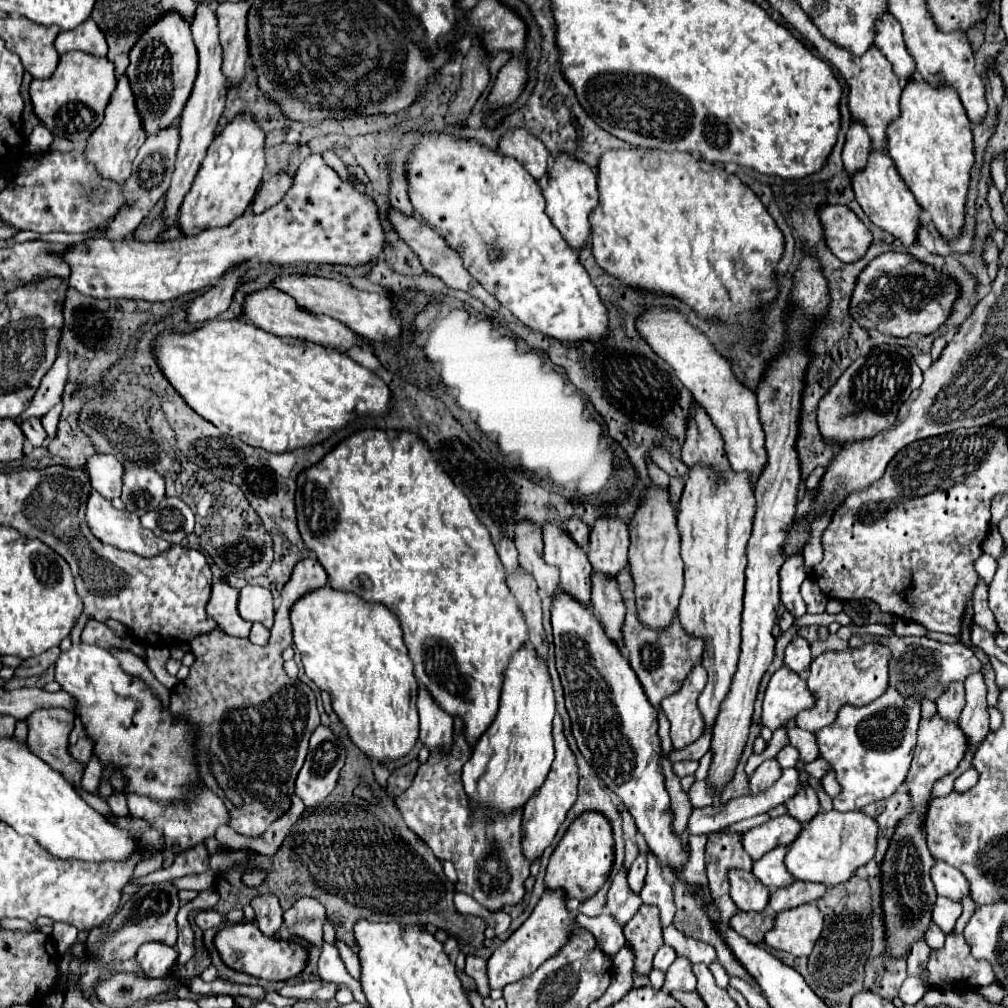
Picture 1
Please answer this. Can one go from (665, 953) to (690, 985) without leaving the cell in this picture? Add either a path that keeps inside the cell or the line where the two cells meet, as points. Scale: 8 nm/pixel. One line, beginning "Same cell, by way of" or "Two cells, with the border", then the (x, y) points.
Two cells, with the border (666, 972), (668, 971), (668, 968), (677, 960), (677, 957)

